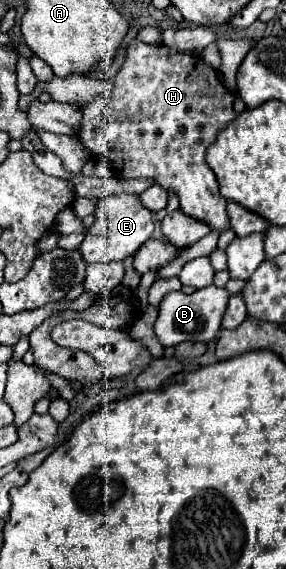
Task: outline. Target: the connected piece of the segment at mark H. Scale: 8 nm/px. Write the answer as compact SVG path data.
M137 42L127 46L125 62L113 78L113 90L81 106L83 120L77 138L91 158L109 160L117 176L153 180L177 194L185 214L207 222L213 230L227 230L225 200L219 196L215 174L205 164L205 150L215 134L235 118L235 98L201 56Z

